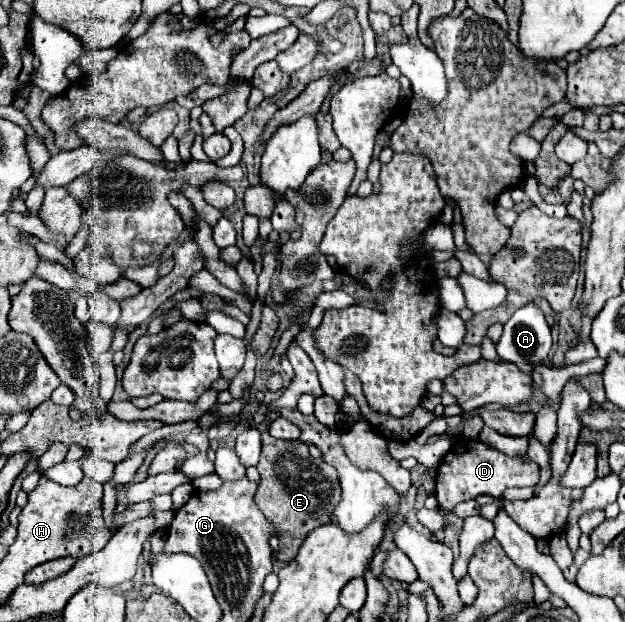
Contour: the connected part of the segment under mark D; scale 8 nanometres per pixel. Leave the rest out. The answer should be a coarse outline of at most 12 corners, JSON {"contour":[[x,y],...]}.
{"contour":[[456,440],[436,470],[436,500],[536,486],[540,468],[480,440]]}

